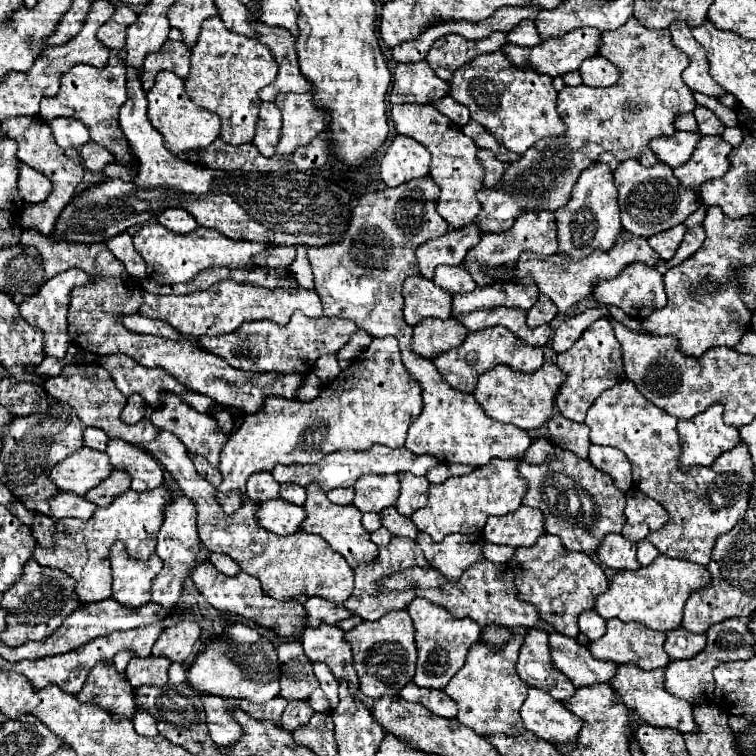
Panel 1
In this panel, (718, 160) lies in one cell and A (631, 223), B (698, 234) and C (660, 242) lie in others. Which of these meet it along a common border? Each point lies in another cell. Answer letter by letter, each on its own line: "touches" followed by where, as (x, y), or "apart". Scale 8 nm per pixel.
A: touches (682, 184)
B: apart
C: apart

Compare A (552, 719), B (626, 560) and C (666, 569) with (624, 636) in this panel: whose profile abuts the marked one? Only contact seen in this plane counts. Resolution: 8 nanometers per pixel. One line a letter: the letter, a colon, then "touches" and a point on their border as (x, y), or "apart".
A: apart
B: apart
C: touches (638, 623)

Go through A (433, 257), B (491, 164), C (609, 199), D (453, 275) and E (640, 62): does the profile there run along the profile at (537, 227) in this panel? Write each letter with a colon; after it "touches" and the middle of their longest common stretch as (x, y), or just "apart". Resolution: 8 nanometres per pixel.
A: touches (472, 247)
B: apart
C: touches (556, 232)
D: touches (470, 275)
E: touches (517, 217)

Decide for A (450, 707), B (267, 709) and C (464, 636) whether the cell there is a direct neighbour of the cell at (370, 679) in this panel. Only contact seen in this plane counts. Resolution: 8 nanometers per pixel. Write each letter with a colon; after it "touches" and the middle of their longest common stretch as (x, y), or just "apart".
A: touches (403, 686)
B: apart
C: touches (414, 642)

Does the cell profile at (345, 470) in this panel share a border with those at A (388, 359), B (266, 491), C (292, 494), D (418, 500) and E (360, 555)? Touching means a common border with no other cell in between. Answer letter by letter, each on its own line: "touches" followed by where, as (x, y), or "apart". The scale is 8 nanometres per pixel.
A: touches (336, 450)
B: touches (275, 478)
C: touches (294, 482)
D: touches (411, 473)
E: touches (317, 484)

